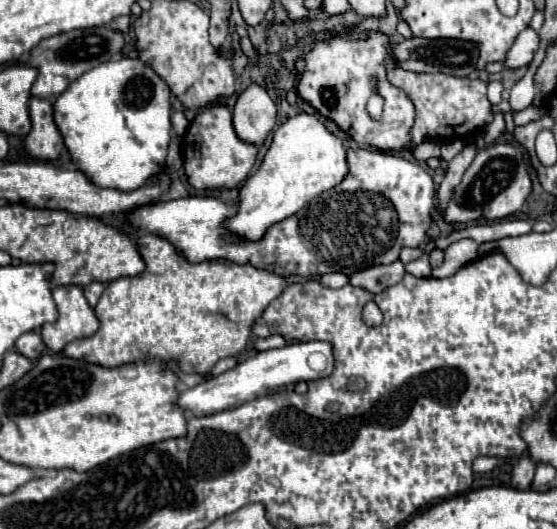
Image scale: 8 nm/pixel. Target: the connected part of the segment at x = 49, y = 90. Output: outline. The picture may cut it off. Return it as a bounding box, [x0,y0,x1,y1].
[24,27,124,97]

